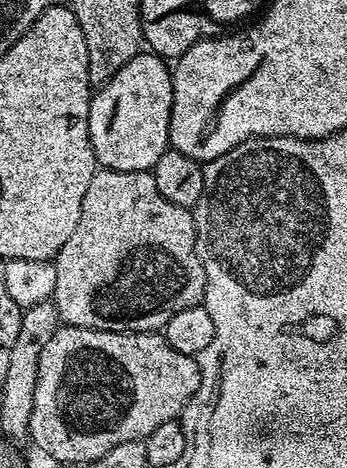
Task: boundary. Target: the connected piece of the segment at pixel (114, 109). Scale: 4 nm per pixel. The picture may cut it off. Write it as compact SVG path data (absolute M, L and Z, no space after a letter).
M141 51L113 79L91 94L89 139L96 162L113 171L154 170L157 159L169 148L169 119L173 107L172 70L164 58Z

